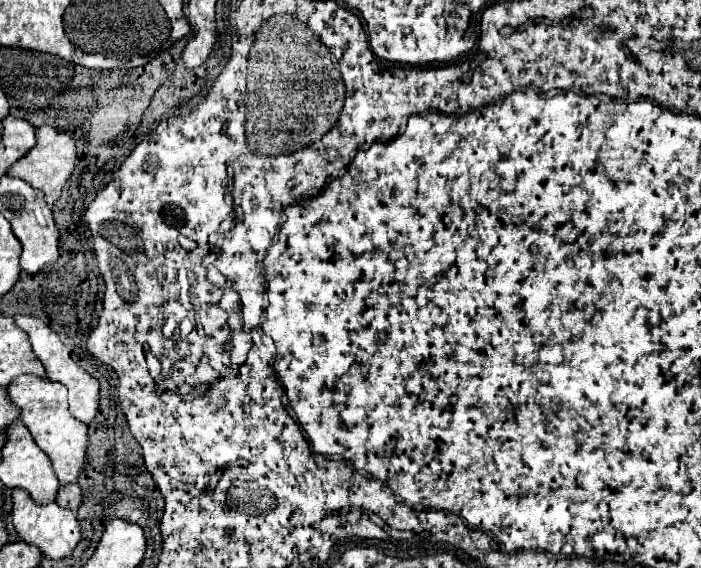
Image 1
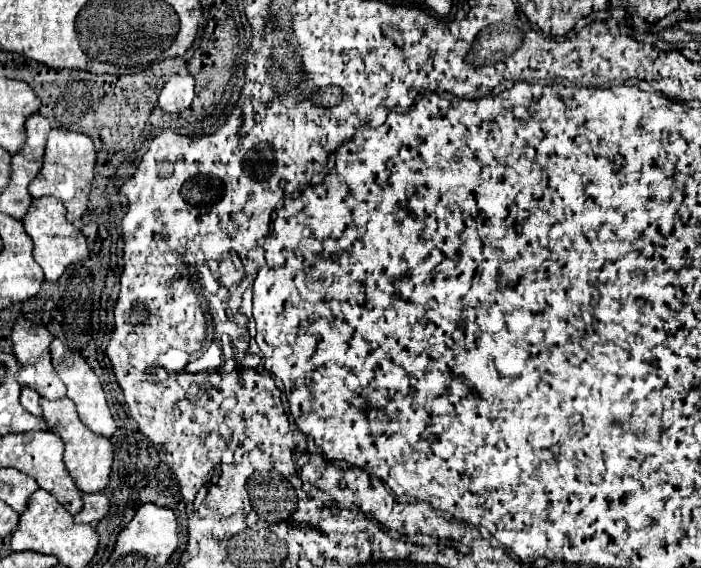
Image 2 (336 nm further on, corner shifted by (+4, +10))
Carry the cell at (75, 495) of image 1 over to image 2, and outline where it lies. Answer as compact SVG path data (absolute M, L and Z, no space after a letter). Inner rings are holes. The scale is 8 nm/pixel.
M90 493L84 495L82 499L84 499L84 509L78 515L74 515L76 523L94 523L108 515L110 501L104 493Z

